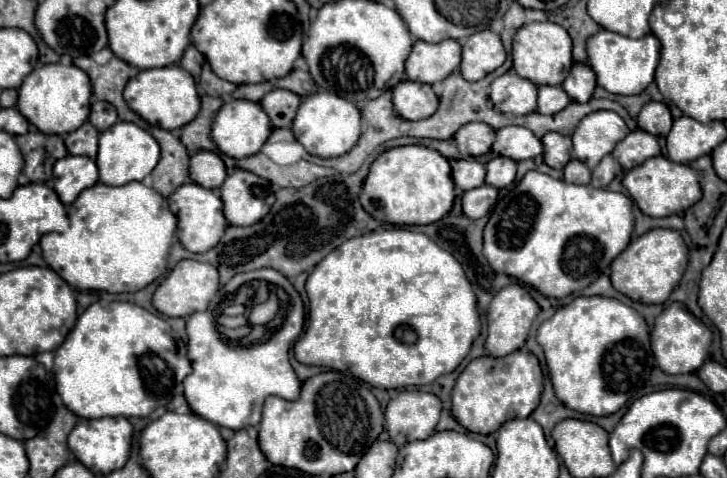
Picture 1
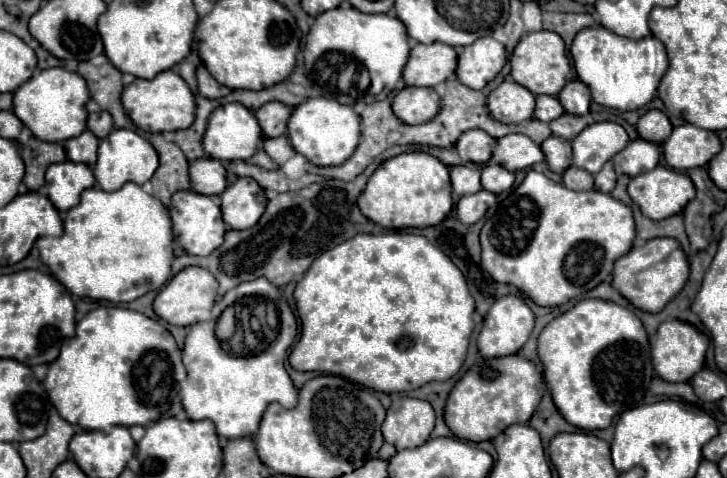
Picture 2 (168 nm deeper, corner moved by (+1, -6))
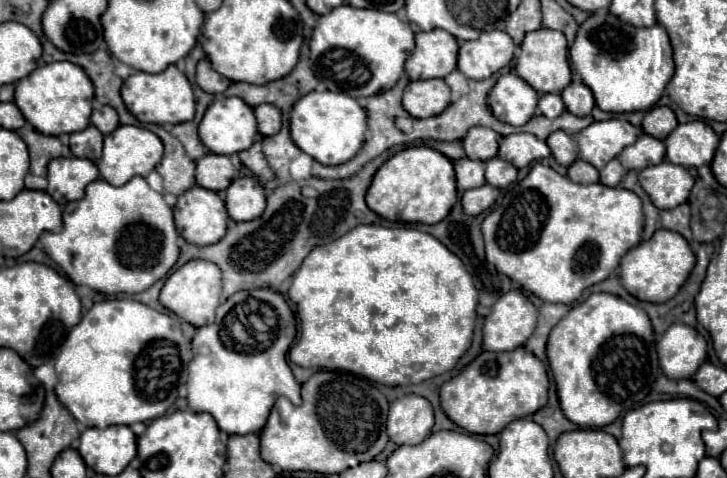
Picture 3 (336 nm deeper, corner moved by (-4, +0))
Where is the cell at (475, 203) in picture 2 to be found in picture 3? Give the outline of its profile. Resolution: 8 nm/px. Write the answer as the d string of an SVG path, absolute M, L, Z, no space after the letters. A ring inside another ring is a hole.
M483 184L479 188L467 190L463 194L463 198L461 198L461 204L463 204L465 214L479 216L487 208L491 208L491 204L495 202L495 198L497 198L497 188L495 186L489 186L489 184Z

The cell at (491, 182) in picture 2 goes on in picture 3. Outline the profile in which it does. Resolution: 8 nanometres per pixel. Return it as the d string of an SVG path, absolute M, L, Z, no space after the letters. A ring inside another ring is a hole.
M495 156L495 158L487 160L485 164L487 164L485 180L487 180L491 186L505 188L505 186L509 186L511 182L517 180L517 168L515 168L511 162L505 162L503 158Z

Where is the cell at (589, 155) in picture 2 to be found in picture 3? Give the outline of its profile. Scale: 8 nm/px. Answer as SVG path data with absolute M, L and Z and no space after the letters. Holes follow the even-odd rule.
M613 118L593 122L577 134L579 158L601 170L601 166L615 158L625 146L631 146L637 140L637 134L637 128L627 120Z

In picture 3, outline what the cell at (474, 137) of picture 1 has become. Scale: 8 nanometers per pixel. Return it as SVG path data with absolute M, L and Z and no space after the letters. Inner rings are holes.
M475 126L463 138L463 146L465 146L465 154L471 160L483 160L485 162L485 160L497 156L499 134L495 130L491 130L491 128Z

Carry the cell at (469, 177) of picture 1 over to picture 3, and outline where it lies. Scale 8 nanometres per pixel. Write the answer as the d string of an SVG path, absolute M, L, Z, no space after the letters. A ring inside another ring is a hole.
M461 158L461 160L455 160L453 164L455 164L459 192L465 192L465 190L471 190L473 186L485 184L485 164L481 160Z

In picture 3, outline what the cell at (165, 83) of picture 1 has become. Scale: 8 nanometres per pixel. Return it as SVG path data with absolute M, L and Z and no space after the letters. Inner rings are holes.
M169 66L159 74L147 74L147 72L135 72L123 82L123 100L129 108L129 112L143 124L181 124L189 122L195 114L195 96L191 90L191 84L183 72L177 70L177 66Z

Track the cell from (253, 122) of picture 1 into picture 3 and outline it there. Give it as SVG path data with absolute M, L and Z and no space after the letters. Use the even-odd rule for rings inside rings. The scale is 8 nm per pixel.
M241 98L215 100L205 112L199 136L213 154L237 154L247 150L257 136L257 118L253 108Z

